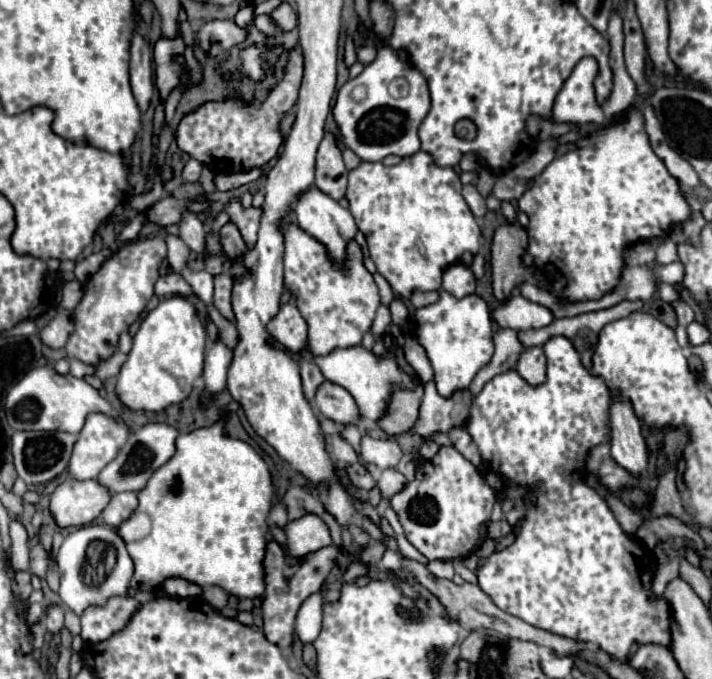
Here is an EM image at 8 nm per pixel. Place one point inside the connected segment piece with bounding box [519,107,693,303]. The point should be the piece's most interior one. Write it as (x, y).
(610, 192)

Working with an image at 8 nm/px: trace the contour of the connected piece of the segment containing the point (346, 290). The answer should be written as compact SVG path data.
M297 223L281 225L281 235L285 239L285 289L293 293L299 313L301 317L305 317L309 329L309 353L323 357L333 349L359 345L361 337L371 329L375 311L381 301L373 275L365 273L367 269L363 265L363 251L357 241L349 241L349 245L345 247L345 265L333 265L333 259L329 257L325 245L321 245L321 241L317 241L315 237L309 237L309 233L305 233Z

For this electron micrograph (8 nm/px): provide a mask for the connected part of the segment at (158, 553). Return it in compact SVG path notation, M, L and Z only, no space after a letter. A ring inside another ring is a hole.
M232 401L213 427L179 435L175 455L151 475L147 487L139 493L137 511L143 511L151 517L151 533L139 541L127 543L127 551L135 565L131 577L131 587L135 591L151 591L163 585L163 581L169 577L183 577L201 587L219 585L229 595L237 595L241 599L263 597L261 563L267 545L265 531L267 513L273 499L273 485L269 469L265 461L255 453L255 449L239 439L229 439L224 435L223 428L229 414L239 407L236 401Z

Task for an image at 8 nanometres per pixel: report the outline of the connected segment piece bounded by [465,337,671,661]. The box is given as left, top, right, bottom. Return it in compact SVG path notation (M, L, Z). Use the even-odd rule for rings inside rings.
M551 337L543 349L547 355L545 383L533 387L515 369L499 373L473 399L465 421L465 429L481 457L499 465L501 475L509 483L531 487L531 493L525 499L527 511L515 531L515 541L501 553L487 557L485 565L477 571L479 587L499 609L525 623L573 641L593 643L621 661L627 659L633 643L659 643L671 647L669 603L663 597L653 597L651 591L653 573L657 569L655 555L649 555L649 551L645 555L641 541L637 543L635 537L629 537L621 529L607 501L579 479L591 445L601 445L607 437L609 387L601 377L583 367L579 353L567 337Z

